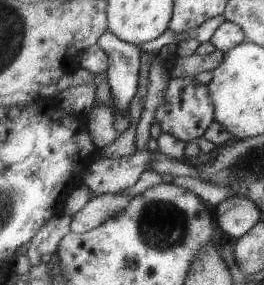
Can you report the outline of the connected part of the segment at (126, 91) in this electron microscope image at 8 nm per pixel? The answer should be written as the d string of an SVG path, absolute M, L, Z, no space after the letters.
M111 30L102 36L100 46L110 56L108 85L115 101L116 111L130 111L132 100L138 94L140 70L142 70L142 48L118 38Z

